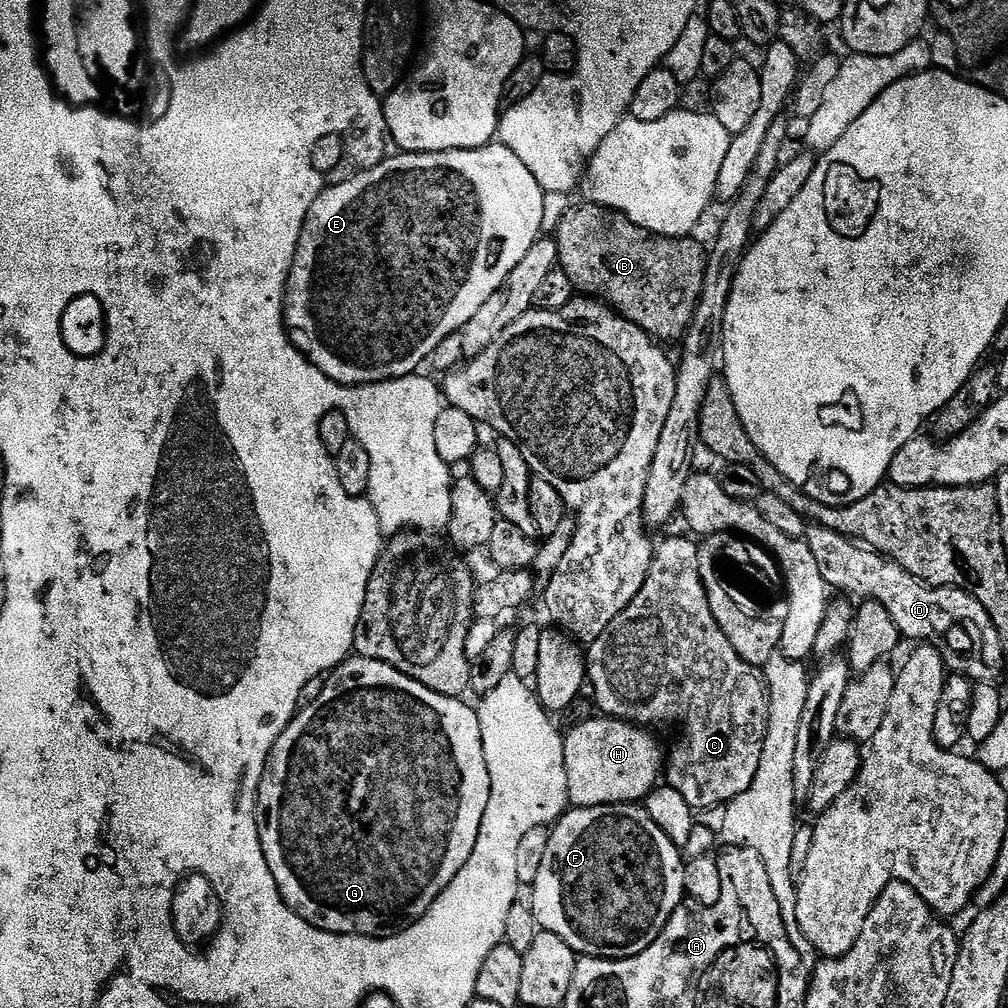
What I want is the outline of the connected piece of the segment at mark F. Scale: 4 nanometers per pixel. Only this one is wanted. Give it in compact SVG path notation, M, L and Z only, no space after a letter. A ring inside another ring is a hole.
M639 803L630 804L603 804L593 808L573 807L565 811L564 815L556 821L551 829L552 837L546 846L546 858L542 858L542 870L538 870L536 883L531 885L532 899L530 905L532 912L536 916L537 925L543 931L550 934L558 934L568 943L573 952L583 954L584 956L599 956L601 960L625 960L631 956L642 954L654 941L660 937L662 930L670 922L674 910L682 903L685 903L686 893L684 891L684 866L686 863L681 849L676 847L674 842L670 842L668 835L650 818L647 807Z

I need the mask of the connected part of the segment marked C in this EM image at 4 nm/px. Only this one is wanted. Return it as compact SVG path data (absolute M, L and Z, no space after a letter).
M672 536L664 545L659 545L652 560L652 569L648 571L646 582L642 590L626 606L626 610L610 625L597 640L591 641L586 652L586 676L590 681L590 688L596 691L596 704L601 708L603 715L617 720L626 720L637 726L653 726L652 724L681 724L684 727L684 740L680 740L672 748L672 765L667 765L666 780L673 788L677 788L686 798L686 802L693 810L712 808L715 804L727 805L738 794L742 794L752 785L758 774L758 766L762 762L762 750L768 733L768 715L770 714L770 698L768 697L768 681L764 673L753 664L748 664L730 646L730 638L718 626L718 622L710 608L708 594L704 589L704 578L700 573L701 545L695 539L687 540L684 536Z

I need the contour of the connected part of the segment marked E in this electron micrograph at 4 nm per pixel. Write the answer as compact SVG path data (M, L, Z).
M499 142L490 143L484 148L451 148L448 152L400 152L399 154L392 154L378 166L357 171L356 175L351 176L346 182L341 184L333 183L331 186L325 187L324 191L318 194L314 206L310 206L310 214L302 226L300 245L288 275L286 323L293 344L296 345L299 352L308 357L308 361L311 364L318 370L322 370L322 374L326 374L331 380L339 384L347 384L349 386L382 384L386 380L397 380L403 376L413 375L419 369L416 367L419 364L423 365L427 361L428 356L434 354L434 350L438 350L438 342L442 342L442 338L450 338L450 334L461 331L464 324L470 322L470 318L474 318L474 314L478 314L478 310L482 310L482 306L486 306L486 302L490 302L490 298L504 285L506 278L514 270L514 266L518 266L518 262L522 262L522 258L526 258L530 246L534 246L537 240L541 239L542 232L540 232L540 227L544 224L544 200L546 200L546 194L538 186L534 174L530 174L530 170L526 170L526 166L522 166L522 158L518 158L518 154L514 154L514 150L510 150L506 145Z

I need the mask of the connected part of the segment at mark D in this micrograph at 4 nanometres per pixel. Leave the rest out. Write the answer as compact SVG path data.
M809 525L804 539L831 589L854 594L860 600L876 600L886 606L905 639L932 642L935 641L932 639L944 637L953 628L950 644L953 652L945 653L945 667L973 682L999 681L1004 670L1006 646L1001 642L1000 631L994 626L989 612L975 595L962 588L925 584L888 556L828 527Z

